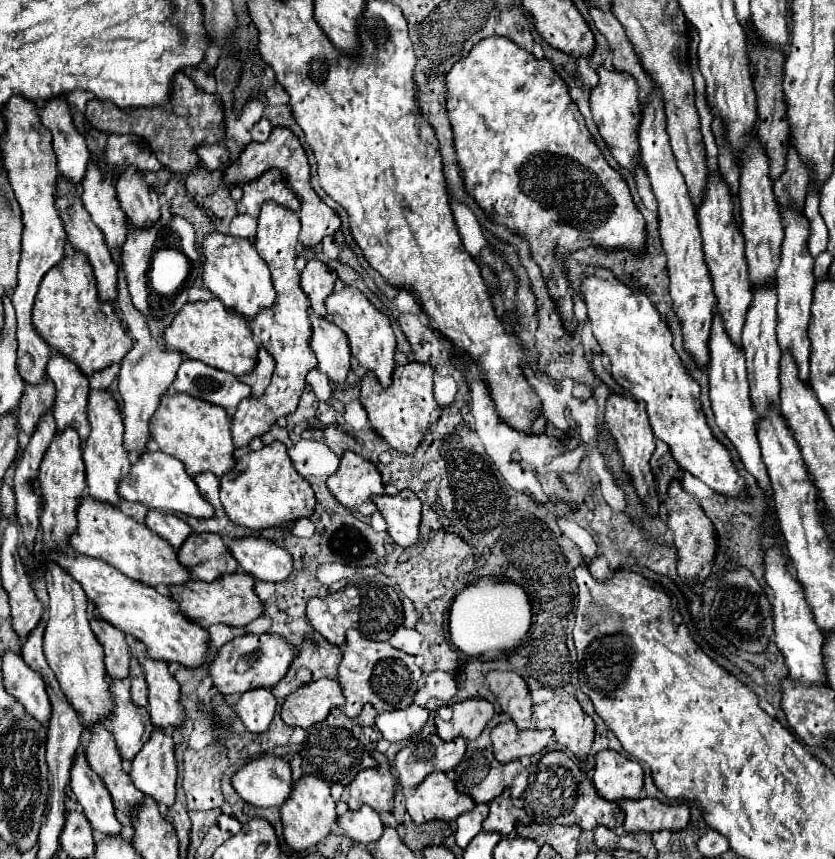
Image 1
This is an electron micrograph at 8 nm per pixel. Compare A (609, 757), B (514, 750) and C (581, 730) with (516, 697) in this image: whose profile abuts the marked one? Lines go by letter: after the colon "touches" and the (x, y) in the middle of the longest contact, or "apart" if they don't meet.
A: apart
B: touches (517, 726)
C: touches (531, 715)

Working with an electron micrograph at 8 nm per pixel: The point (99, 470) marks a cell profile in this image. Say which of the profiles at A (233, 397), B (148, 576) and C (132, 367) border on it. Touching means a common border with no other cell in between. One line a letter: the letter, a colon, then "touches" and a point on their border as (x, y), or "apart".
A: apart
B: touches (101, 500)
C: touches (124, 430)

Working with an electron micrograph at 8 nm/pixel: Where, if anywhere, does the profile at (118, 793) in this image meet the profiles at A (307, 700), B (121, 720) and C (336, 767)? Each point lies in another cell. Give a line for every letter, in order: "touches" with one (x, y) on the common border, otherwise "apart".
A: apart
B: touches (115, 745)
C: apart

